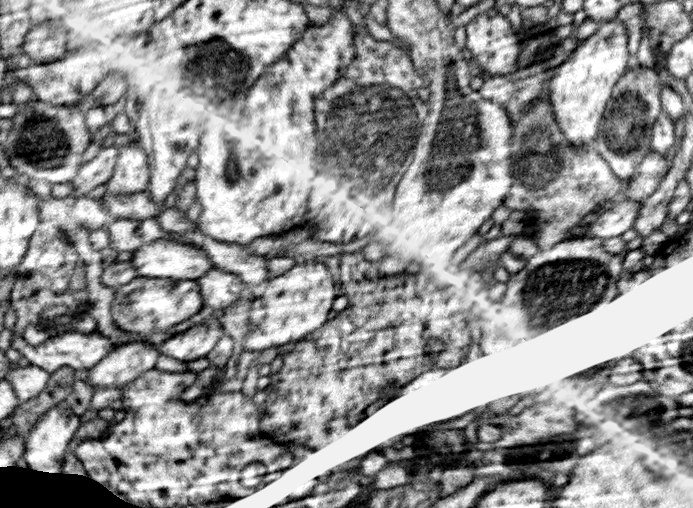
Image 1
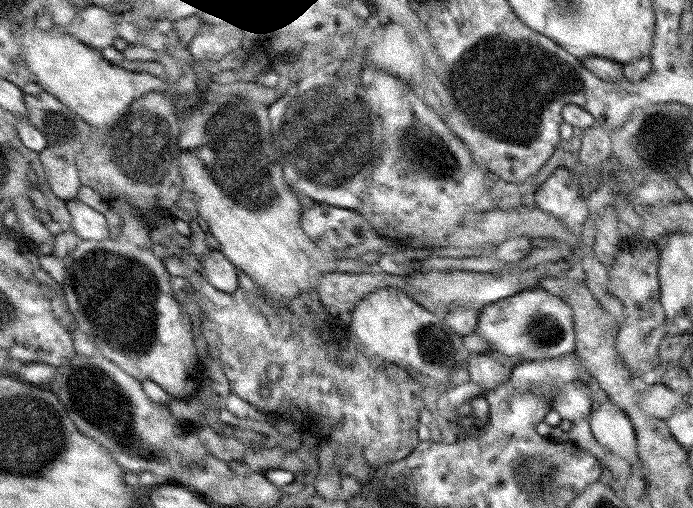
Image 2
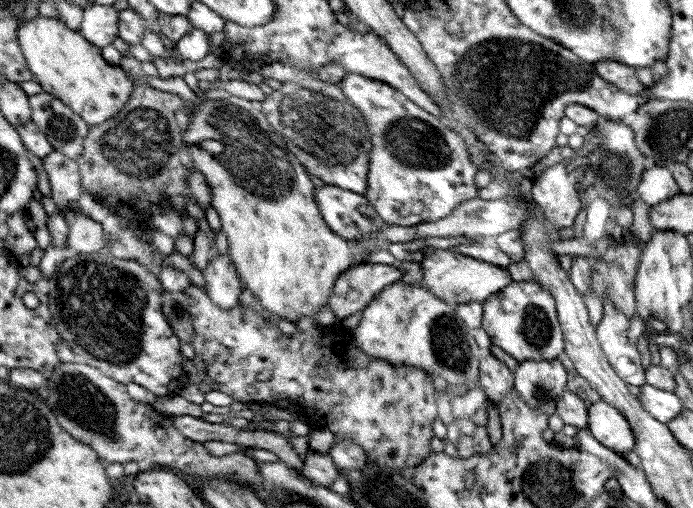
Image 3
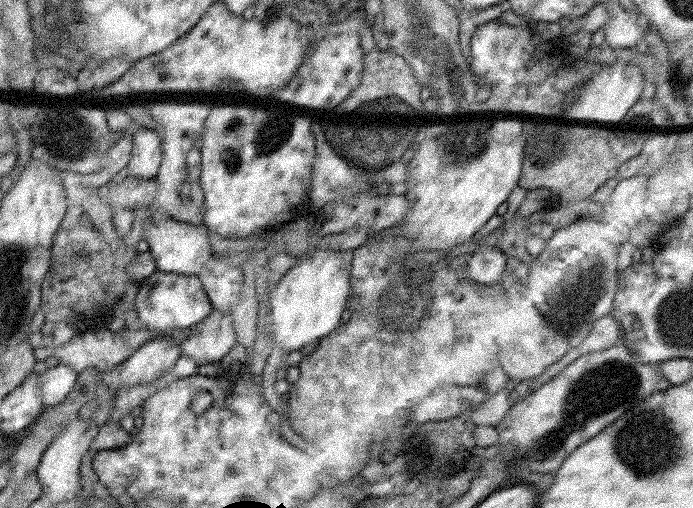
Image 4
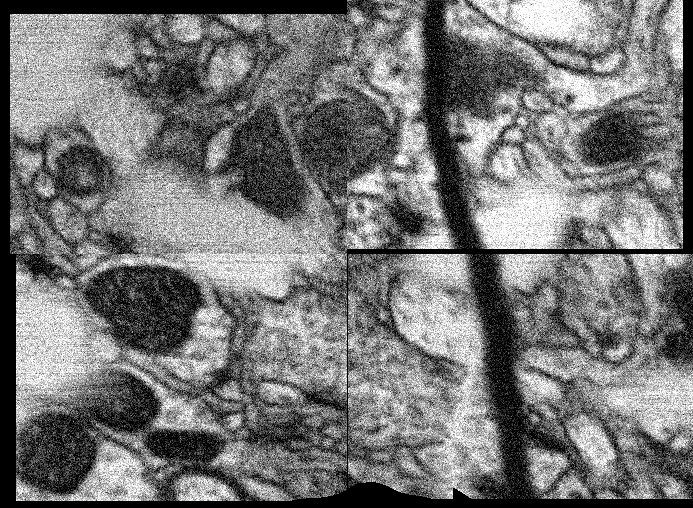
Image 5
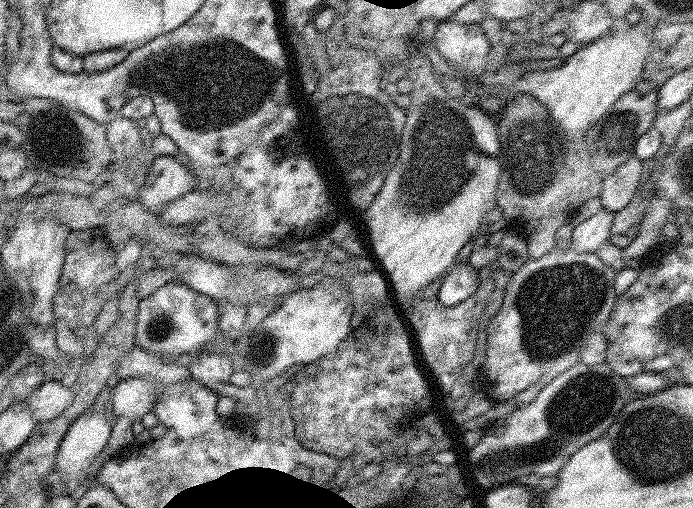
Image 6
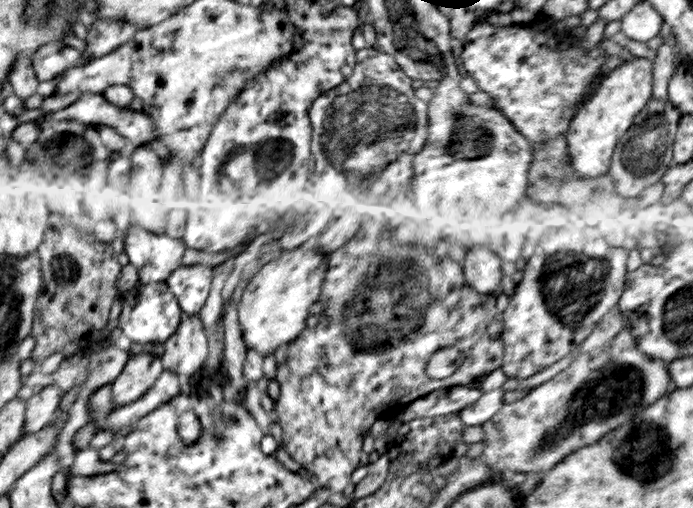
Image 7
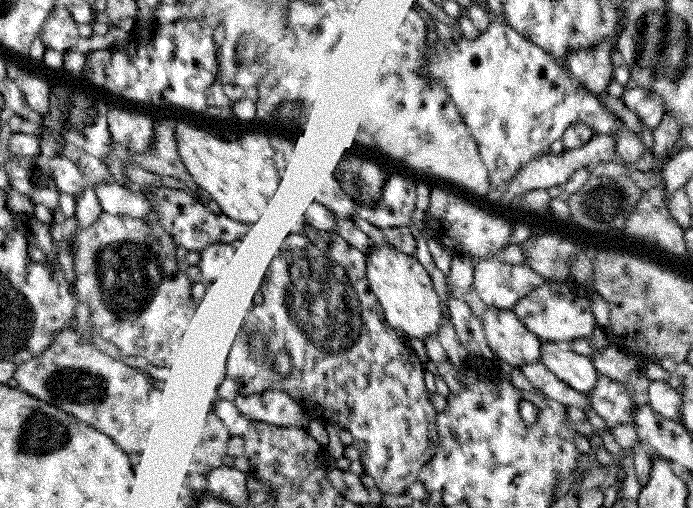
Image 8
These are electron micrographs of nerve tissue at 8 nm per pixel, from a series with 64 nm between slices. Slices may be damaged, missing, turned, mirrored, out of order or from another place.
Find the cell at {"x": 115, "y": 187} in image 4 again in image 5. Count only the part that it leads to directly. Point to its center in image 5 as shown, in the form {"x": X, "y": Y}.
{"x": 489, "y": 191}

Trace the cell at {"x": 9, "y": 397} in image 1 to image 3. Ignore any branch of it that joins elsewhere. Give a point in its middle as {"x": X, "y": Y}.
{"x": 688, "y": 427}

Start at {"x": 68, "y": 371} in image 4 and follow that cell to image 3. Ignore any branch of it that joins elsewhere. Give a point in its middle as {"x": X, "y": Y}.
{"x": 663, "y": 405}

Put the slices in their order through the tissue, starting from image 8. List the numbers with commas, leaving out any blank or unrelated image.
8, 7, 4, 1, 5, 6, 2, 3

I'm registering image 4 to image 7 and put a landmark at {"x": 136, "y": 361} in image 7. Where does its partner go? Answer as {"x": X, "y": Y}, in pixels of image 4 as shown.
{"x": 153, "y": 342}

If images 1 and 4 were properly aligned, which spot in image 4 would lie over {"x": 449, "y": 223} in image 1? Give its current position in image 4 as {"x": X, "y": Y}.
{"x": 468, "y": 202}

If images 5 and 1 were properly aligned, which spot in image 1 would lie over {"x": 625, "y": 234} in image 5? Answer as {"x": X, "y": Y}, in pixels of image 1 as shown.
{"x": 17, "y": 231}

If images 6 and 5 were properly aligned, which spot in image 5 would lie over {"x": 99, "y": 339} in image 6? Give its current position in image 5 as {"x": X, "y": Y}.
{"x": 584, "y": 342}

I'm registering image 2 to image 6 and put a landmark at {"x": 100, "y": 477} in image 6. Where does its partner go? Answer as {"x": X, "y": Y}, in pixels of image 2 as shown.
{"x": 597, "y": 471}

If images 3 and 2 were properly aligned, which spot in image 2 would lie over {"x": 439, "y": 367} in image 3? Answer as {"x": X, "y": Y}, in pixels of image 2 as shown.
{"x": 425, "y": 369}

